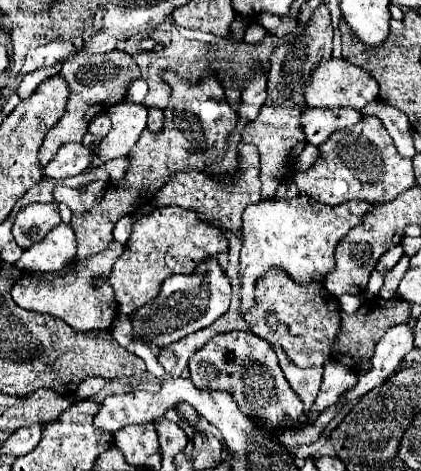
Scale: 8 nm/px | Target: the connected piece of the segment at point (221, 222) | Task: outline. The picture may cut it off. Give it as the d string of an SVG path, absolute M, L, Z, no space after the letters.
M240 143L240 175L230 185L222 185L218 181L212 181L202 171L188 171L188 173L176 173L160 193L156 193L154 203L156 207L164 205L178 205L182 209L198 211L202 219L208 219L212 225L218 225L220 229L238 231L242 227L242 211L252 201L260 201L260 179L258 179L258 153L254 145Z

